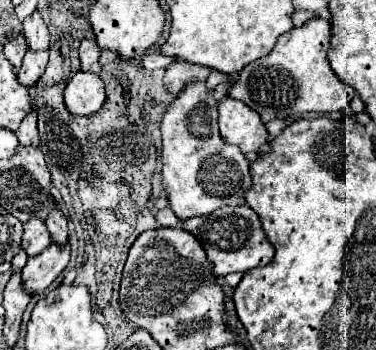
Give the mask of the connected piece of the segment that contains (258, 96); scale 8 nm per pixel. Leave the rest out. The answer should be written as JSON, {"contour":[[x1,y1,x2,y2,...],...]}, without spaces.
{"contour":[[313,18,299,28,293,28,279,36,275,48,269,56,251,62,239,72,237,82,229,90,229,96,243,100,253,108,261,120,267,124,273,118,301,118,309,112,329,114,341,112,349,106,355,90,343,84,333,72,327,60,327,50,331,48,331,22,323,18]]}

